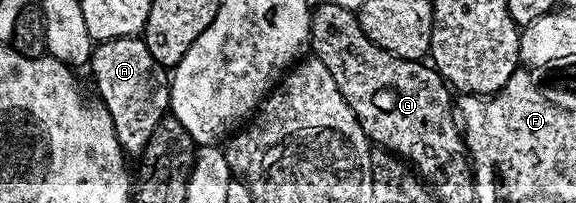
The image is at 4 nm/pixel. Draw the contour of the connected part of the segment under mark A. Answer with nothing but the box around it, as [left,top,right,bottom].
[88,36,170,155]

